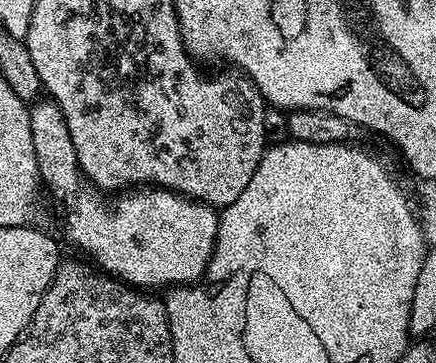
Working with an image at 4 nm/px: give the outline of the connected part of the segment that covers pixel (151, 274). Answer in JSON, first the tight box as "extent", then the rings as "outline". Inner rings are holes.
{"extent":[29,100,220,292],"outline":[[[54,100],[44,101],[37,101],[29,112],[39,181],[43,189],[48,189],[53,200],[64,209],[64,230],[69,240],[85,254],[83,257],[103,273],[111,274],[113,278],[145,292],[160,292],[165,288],[191,286],[193,282],[199,282],[212,259],[212,249],[216,247],[220,227],[217,207],[207,206],[185,194],[176,194],[173,190],[163,188],[132,188],[115,196],[105,196],[80,171],[74,140],[62,108]]]}

